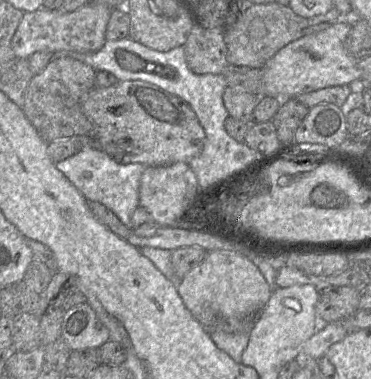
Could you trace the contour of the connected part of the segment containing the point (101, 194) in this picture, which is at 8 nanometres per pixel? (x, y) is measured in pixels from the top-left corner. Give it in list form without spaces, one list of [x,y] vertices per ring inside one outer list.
[[[92,144],[79,153],[56,164],[56,168],[80,191],[88,201],[95,201],[110,209],[120,221],[131,227],[131,219],[139,204],[140,179],[146,166],[140,163],[122,164],[101,148]]]

